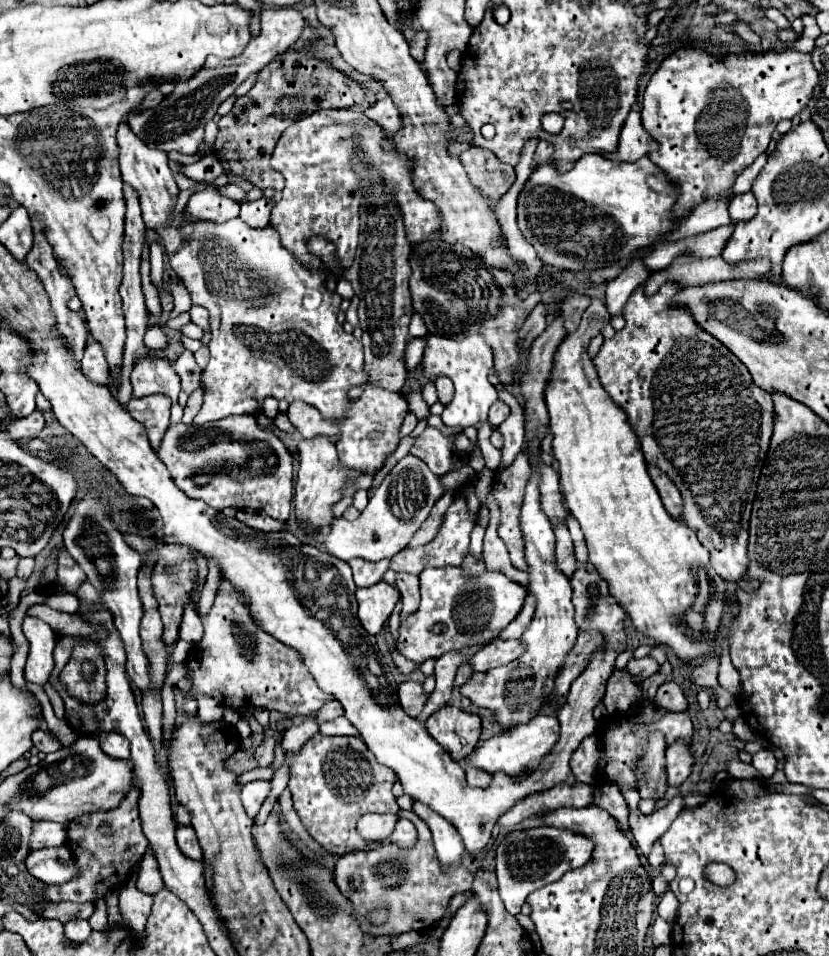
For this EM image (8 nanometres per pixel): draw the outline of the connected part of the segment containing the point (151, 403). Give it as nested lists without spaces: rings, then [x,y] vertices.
[[[149,395],[141,399],[131,399],[127,403],[129,415],[133,415],[135,421],[145,425],[153,449],[159,447],[165,429],[169,427],[169,409],[171,409],[171,399],[167,395]]]

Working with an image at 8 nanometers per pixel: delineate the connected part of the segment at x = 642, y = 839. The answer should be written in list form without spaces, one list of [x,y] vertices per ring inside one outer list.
[[[683,795],[675,797],[667,807],[653,811],[651,815],[643,815],[641,811],[631,811],[629,809],[629,823],[631,823],[631,831],[639,851],[644,857],[648,857],[653,843],[669,829],[669,825],[673,823],[673,819],[677,817],[677,813],[683,809]]]

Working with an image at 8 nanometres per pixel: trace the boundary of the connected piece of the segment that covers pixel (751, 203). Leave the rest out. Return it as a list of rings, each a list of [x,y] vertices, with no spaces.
[[[751,193],[735,195],[731,205],[729,205],[729,215],[731,215],[733,223],[753,219],[757,215],[757,201],[755,201],[755,197]]]

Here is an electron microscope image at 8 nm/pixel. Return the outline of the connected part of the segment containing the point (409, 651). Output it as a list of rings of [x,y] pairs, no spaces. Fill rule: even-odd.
[[[471,551],[465,553],[465,561],[461,567],[445,567],[445,569],[425,569],[421,575],[421,603],[413,615],[401,621],[397,647],[401,655],[413,659],[415,663],[423,663],[427,659],[439,659],[449,651],[463,651],[473,645],[487,645],[499,637],[499,633],[519,615],[527,589],[519,583],[511,581],[503,573],[489,571],[485,567],[483,557],[475,557]]]

